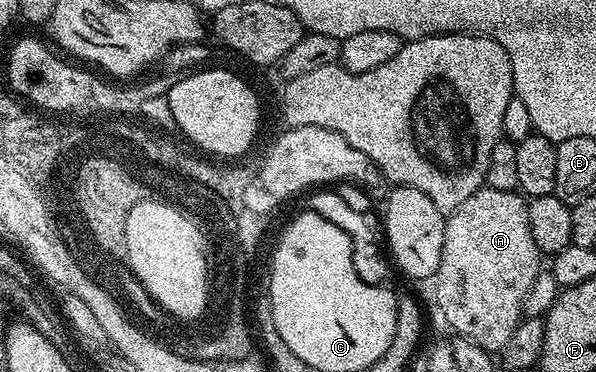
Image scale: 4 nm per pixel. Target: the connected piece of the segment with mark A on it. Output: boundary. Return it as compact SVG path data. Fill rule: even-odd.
M484 187L469 195L446 222L441 263L433 278L435 301L458 336L498 354L510 345L523 317L525 295L541 271L541 254L529 229L527 201L518 192Z

